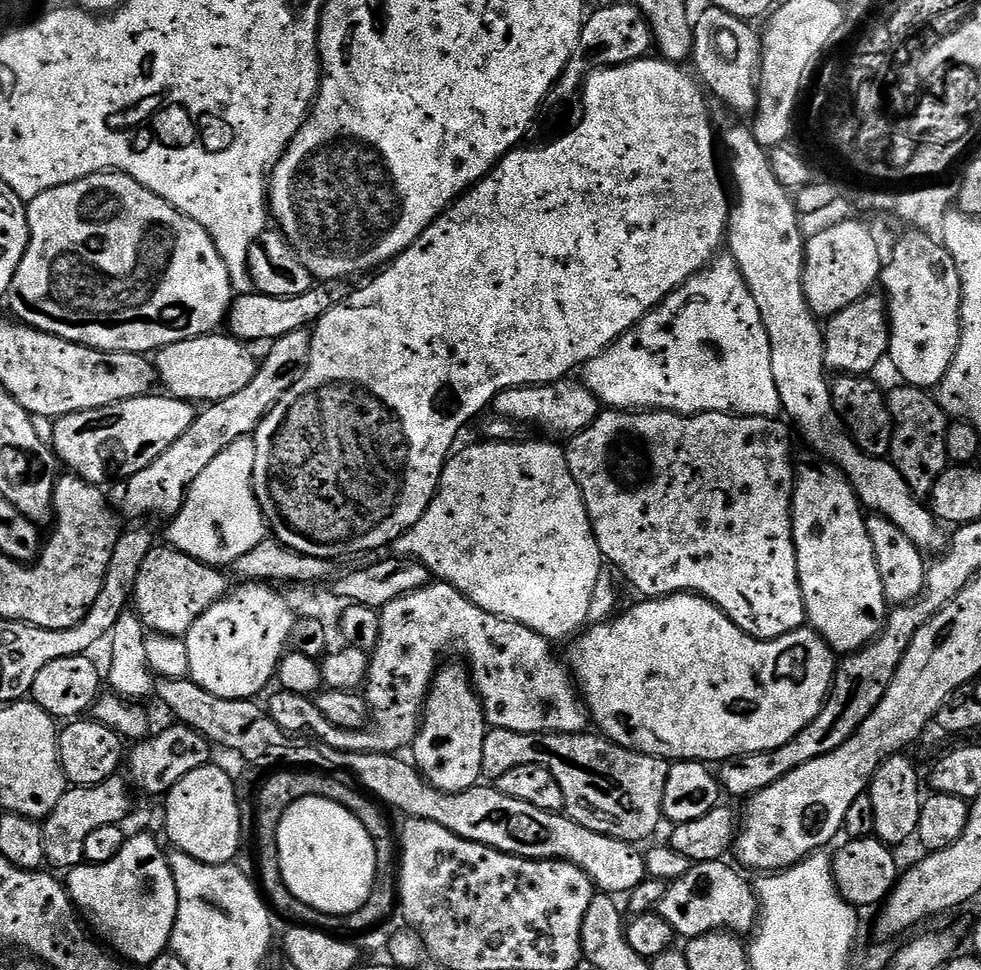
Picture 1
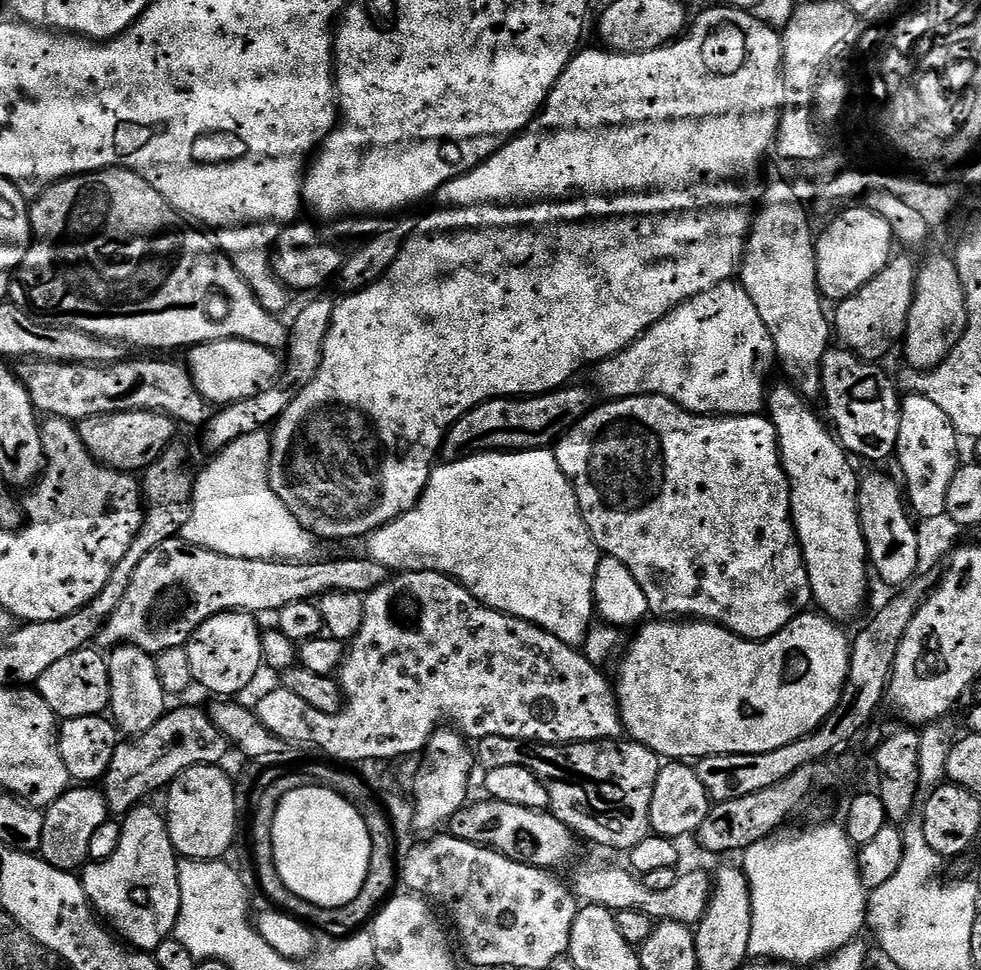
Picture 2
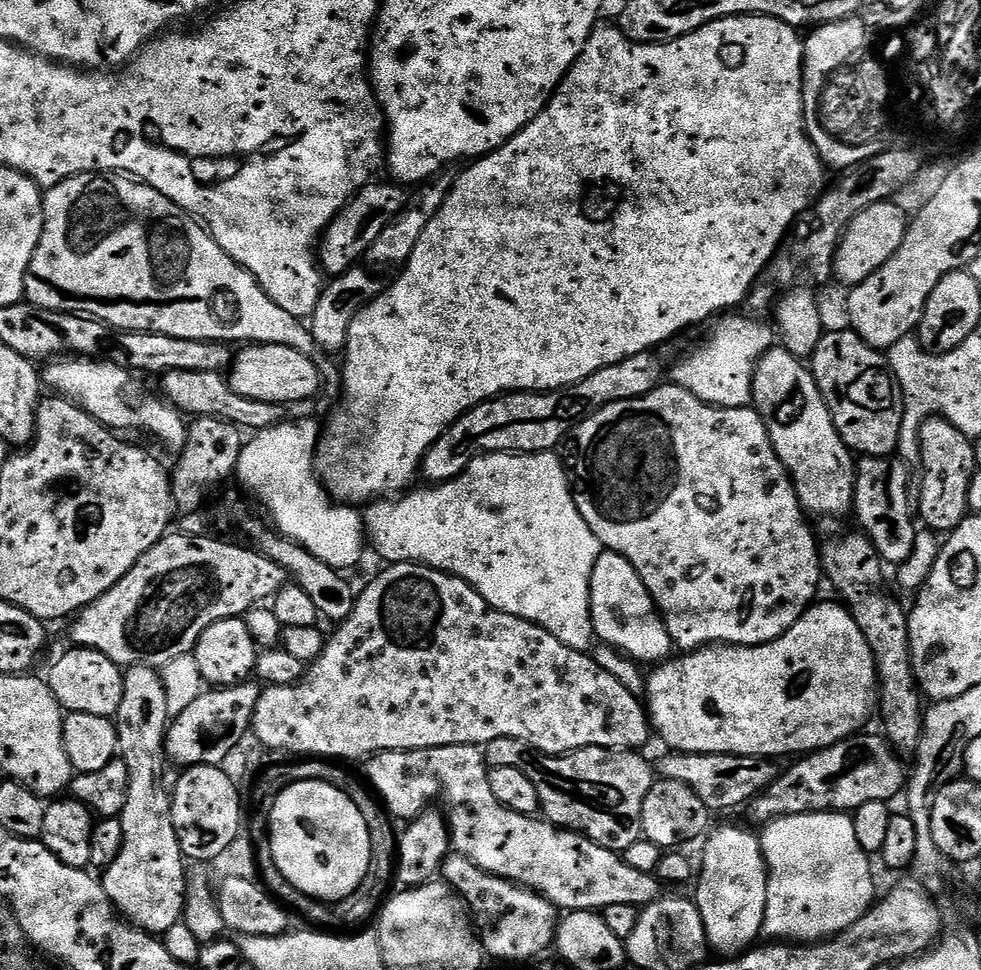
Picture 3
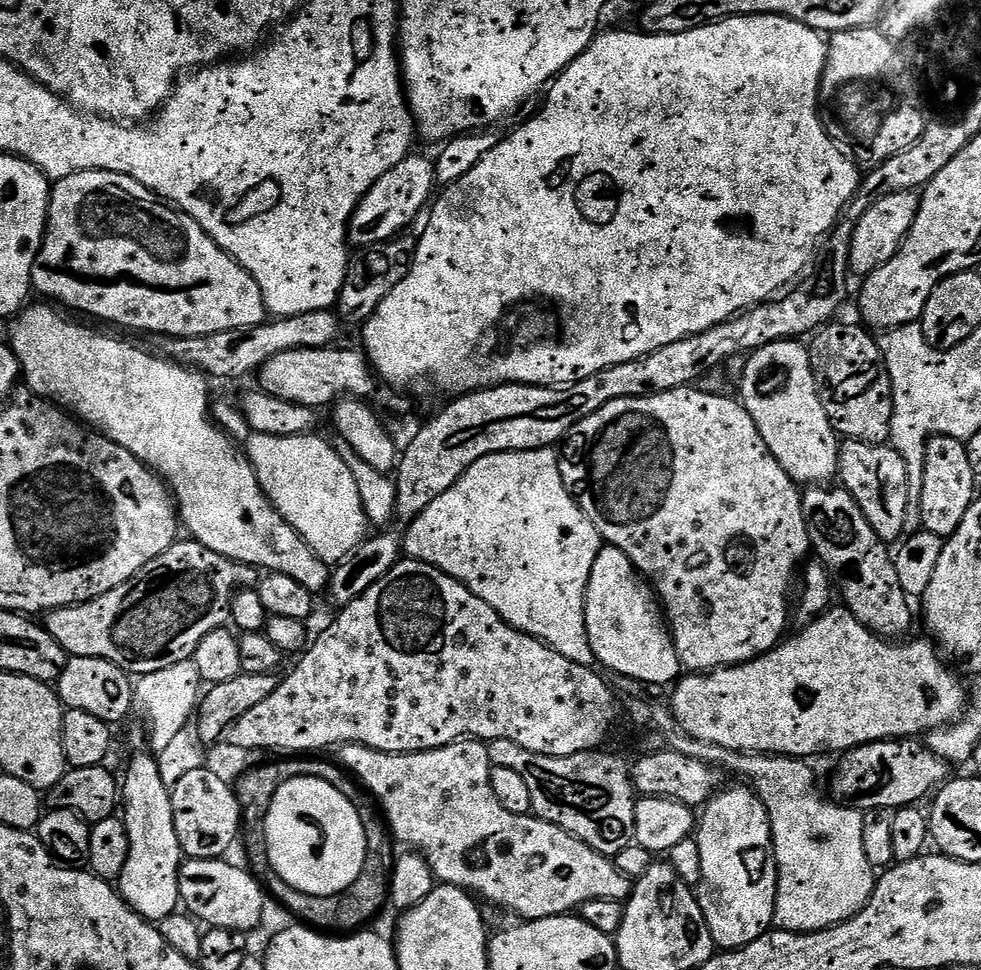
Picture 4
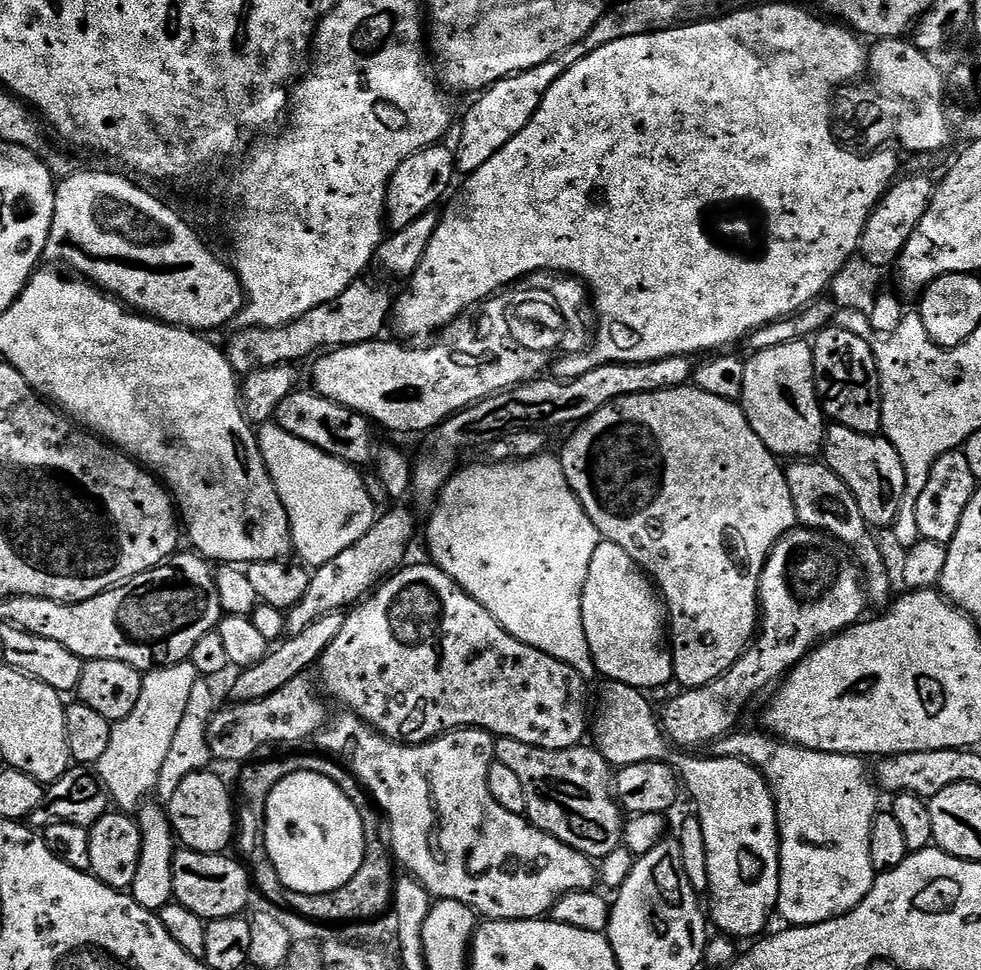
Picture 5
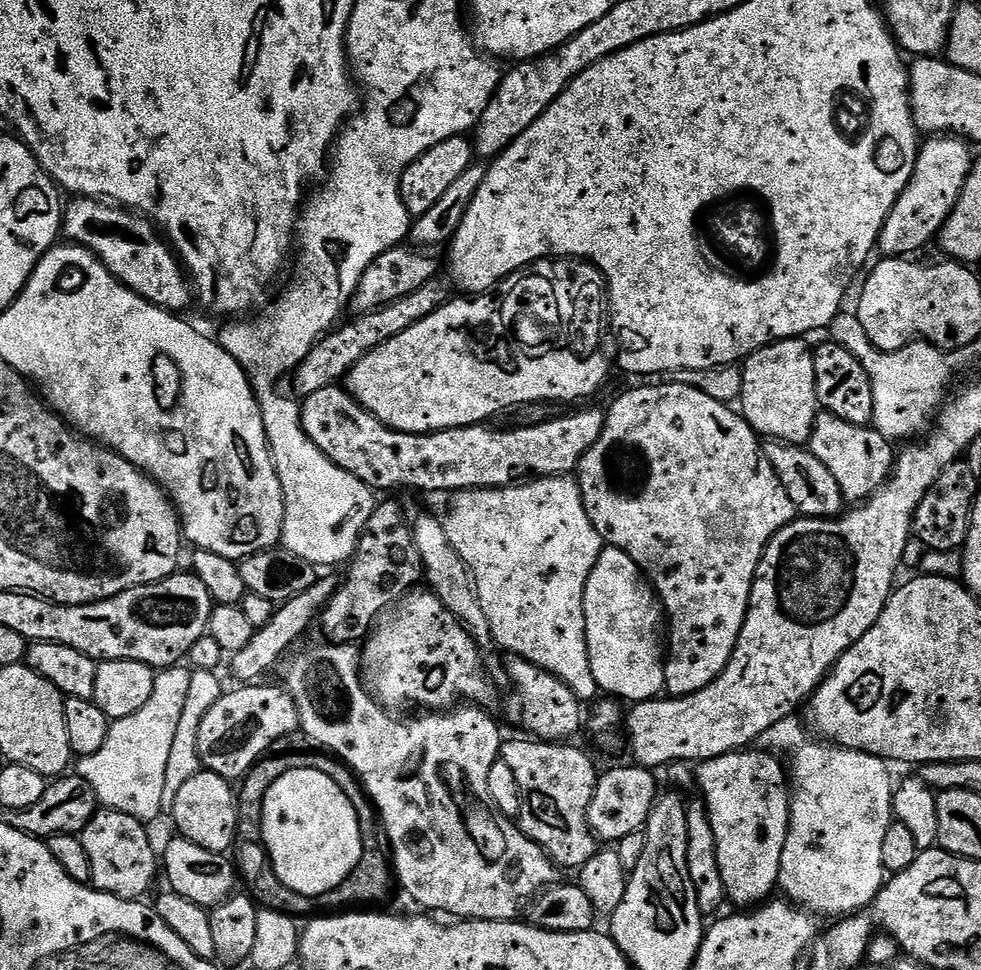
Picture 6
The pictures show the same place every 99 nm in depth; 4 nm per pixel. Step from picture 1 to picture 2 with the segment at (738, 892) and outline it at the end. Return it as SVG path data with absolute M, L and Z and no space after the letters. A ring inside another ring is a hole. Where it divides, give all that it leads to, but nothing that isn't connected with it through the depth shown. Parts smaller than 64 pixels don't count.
M588 864L585 868L580 868L573 874L570 879L570 887L576 893L577 901L584 904L597 904L603 908L608 908L614 913L622 910L638 910L642 914L646 914L654 922L663 922L673 920L679 924L695 926L706 914L708 903L712 900L713 877L708 876L704 872L687 872L681 871L678 882L674 882L674 886L670 886L666 890L650 890L650 886L646 886L643 879L639 875L633 874L627 867L615 868L612 864Z

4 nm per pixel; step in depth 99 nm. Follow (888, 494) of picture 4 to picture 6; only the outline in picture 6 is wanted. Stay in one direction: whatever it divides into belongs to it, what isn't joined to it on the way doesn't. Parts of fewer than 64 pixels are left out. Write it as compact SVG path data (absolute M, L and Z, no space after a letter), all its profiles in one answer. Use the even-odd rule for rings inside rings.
M826 411L817 415L806 447L812 451L814 458L818 458L818 462L822 462L822 466L826 466L826 470L830 470L830 474L834 474L848 502L870 499L887 483L894 467L893 441L887 440L871 426L851 424Z

